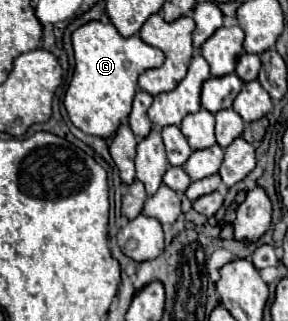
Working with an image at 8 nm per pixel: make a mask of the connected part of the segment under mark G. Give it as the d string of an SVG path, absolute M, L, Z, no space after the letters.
M91 21L79 27L73 33L73 49L75 49L75 71L71 85L65 93L65 109L71 117L71 123L87 135L97 135L101 139L109 139L117 133L121 121L125 121L131 113L131 103L137 93L137 77L147 69L161 67L165 55L143 43L137 35L121 37L117 29L101 21Z

